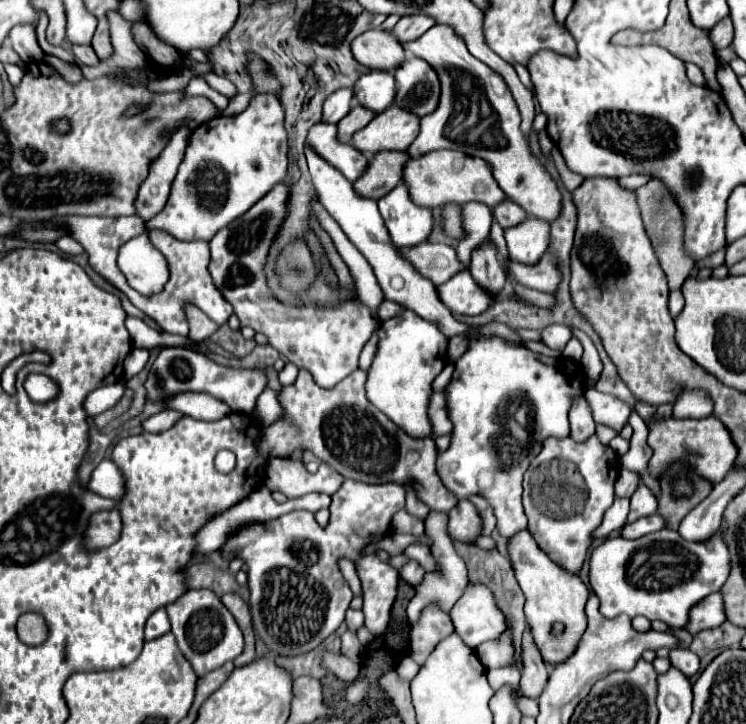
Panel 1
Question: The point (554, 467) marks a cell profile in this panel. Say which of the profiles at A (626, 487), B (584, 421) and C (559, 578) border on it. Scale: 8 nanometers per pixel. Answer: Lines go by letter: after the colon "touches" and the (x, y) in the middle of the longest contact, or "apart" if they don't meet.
A: touches (616, 481)
B: touches (582, 441)
C: touches (548, 555)

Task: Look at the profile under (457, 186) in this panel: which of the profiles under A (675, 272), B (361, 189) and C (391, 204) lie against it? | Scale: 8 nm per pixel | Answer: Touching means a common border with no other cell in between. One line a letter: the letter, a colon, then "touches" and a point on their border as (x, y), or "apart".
A: apart
B: touches (402, 171)
C: touches (414, 201)

